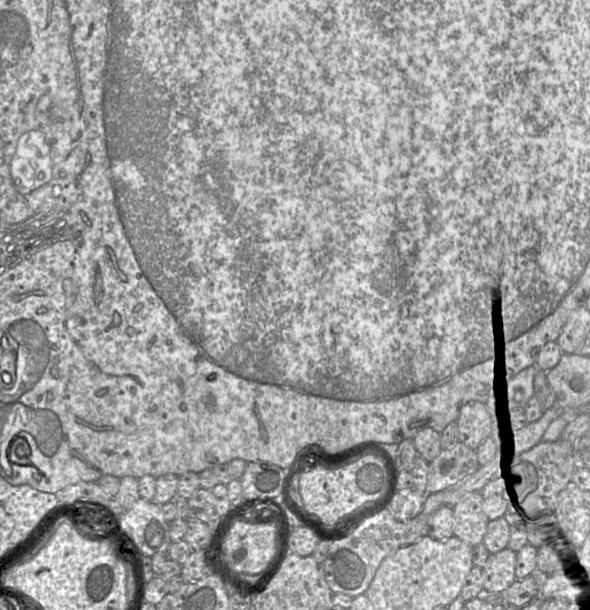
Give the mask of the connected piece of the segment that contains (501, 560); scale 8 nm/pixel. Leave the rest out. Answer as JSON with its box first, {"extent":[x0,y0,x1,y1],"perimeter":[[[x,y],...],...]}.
{"extent":[483,548,517,594],"perimeter":[[[505,548],[490,554],[483,567],[484,594],[503,593],[516,579],[517,552]]]}

